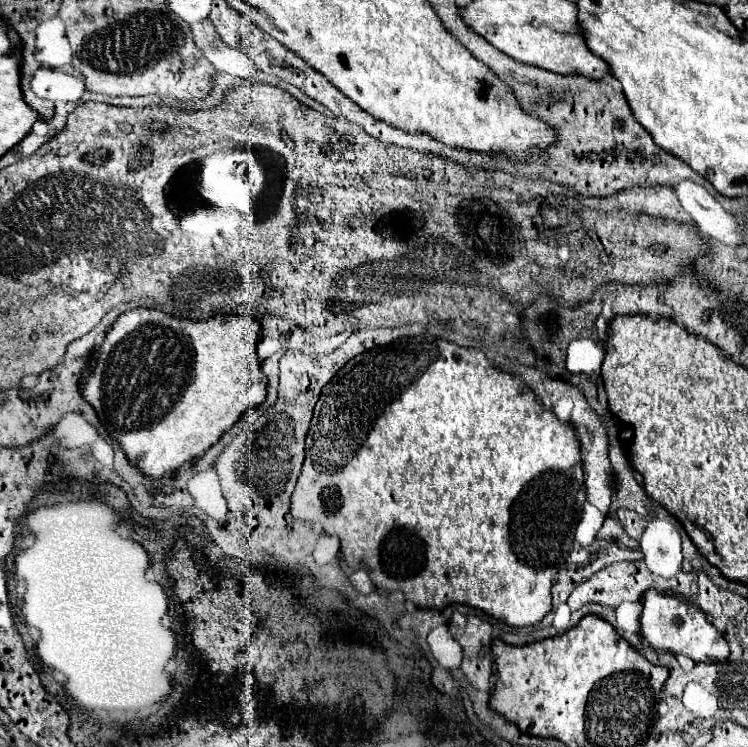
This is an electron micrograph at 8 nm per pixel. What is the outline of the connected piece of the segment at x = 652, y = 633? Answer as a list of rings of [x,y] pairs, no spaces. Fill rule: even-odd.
[[[647,590],[641,602],[641,636],[651,648],[661,652],[685,654],[695,662],[719,662],[729,656],[729,644],[725,642],[723,634],[707,620],[707,616],[697,606],[687,604],[673,594],[661,594],[657,590]]]

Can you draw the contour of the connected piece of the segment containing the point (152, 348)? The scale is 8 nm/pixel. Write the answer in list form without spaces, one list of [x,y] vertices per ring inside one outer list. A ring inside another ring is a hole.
[[[131,308],[127,312],[123,312],[115,324],[111,326],[111,330],[107,332],[103,344],[99,346],[99,352],[95,354],[95,368],[87,374],[87,378],[83,378],[83,398],[95,408],[101,424],[107,428],[109,436],[113,436],[121,448],[125,450],[125,454],[131,458],[131,462],[147,476],[151,478],[163,478],[173,474],[183,462],[195,460],[199,456],[203,456],[207,452],[209,446],[213,446],[223,432],[227,432],[249,408],[259,406],[265,400],[267,394],[267,378],[261,370],[261,362],[257,360],[257,338],[261,332],[261,324],[259,320],[255,320],[251,314],[229,314],[229,316],[213,316],[209,320],[203,322],[195,322],[189,318],[179,318],[179,316],[171,316],[163,310],[157,308]]]

